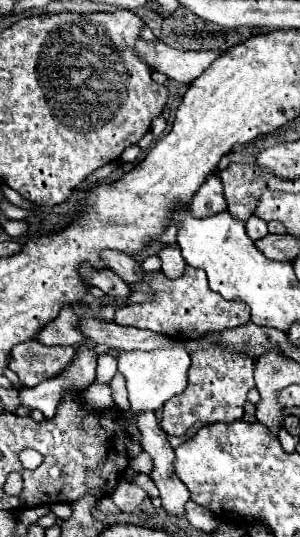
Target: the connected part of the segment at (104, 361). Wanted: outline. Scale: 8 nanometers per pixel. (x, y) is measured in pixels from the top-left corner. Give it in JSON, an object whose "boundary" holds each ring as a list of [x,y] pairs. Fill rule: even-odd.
{"boundary":[[[110,355],[98,357],[98,369],[96,369],[96,381],[98,383],[110,383],[116,375],[116,359]]]}

